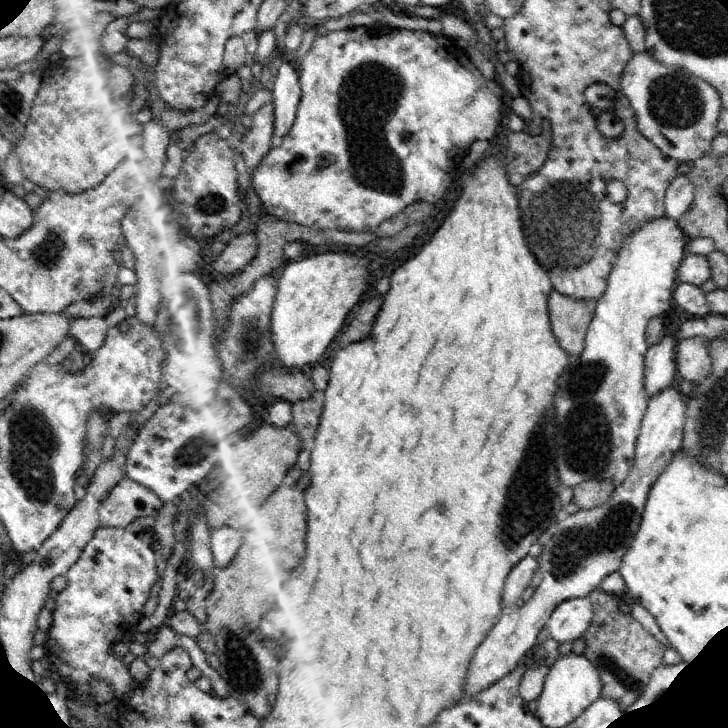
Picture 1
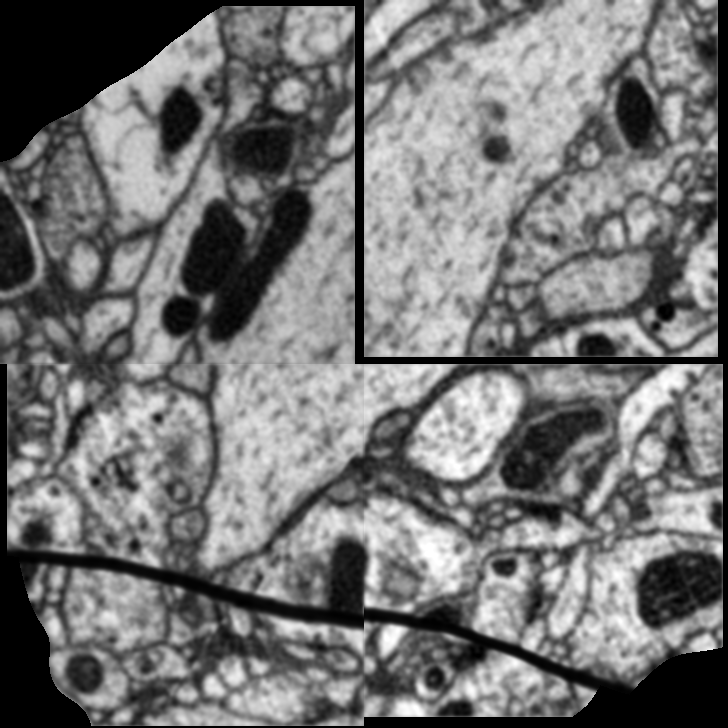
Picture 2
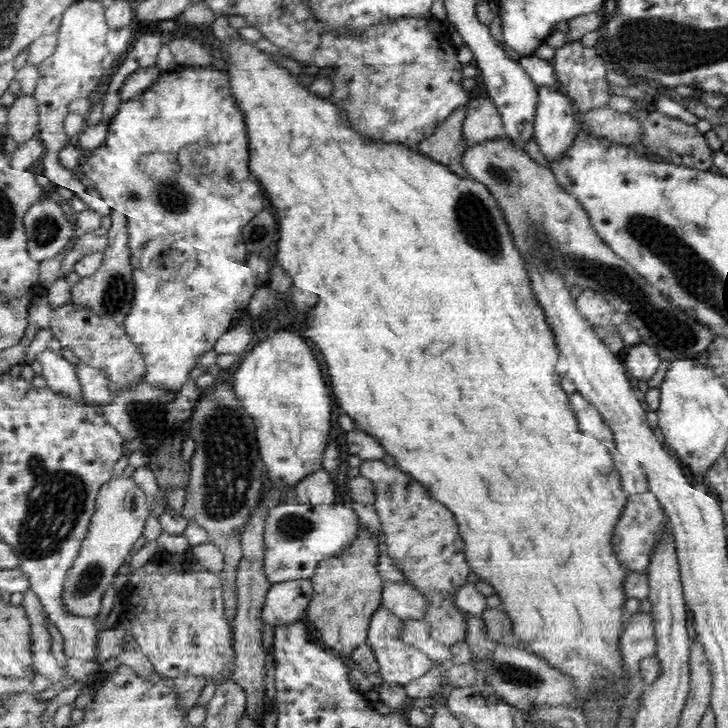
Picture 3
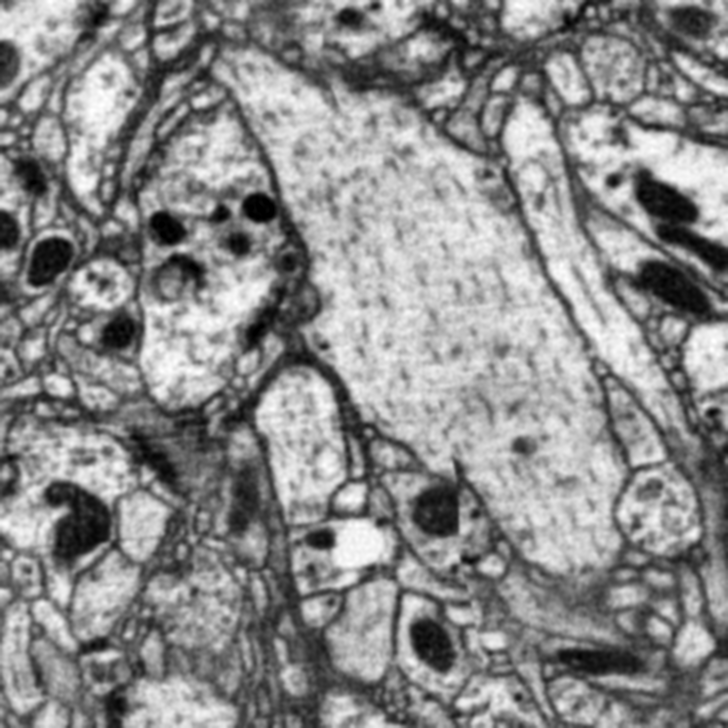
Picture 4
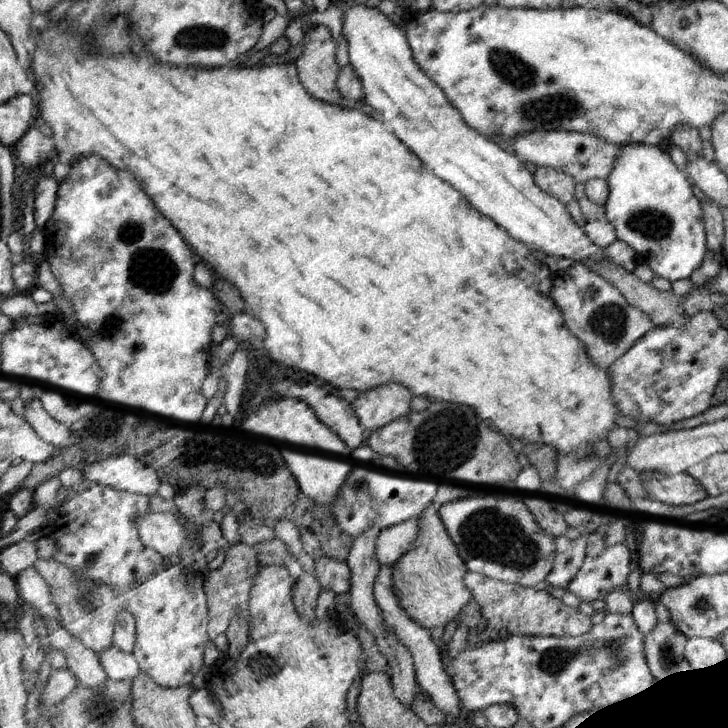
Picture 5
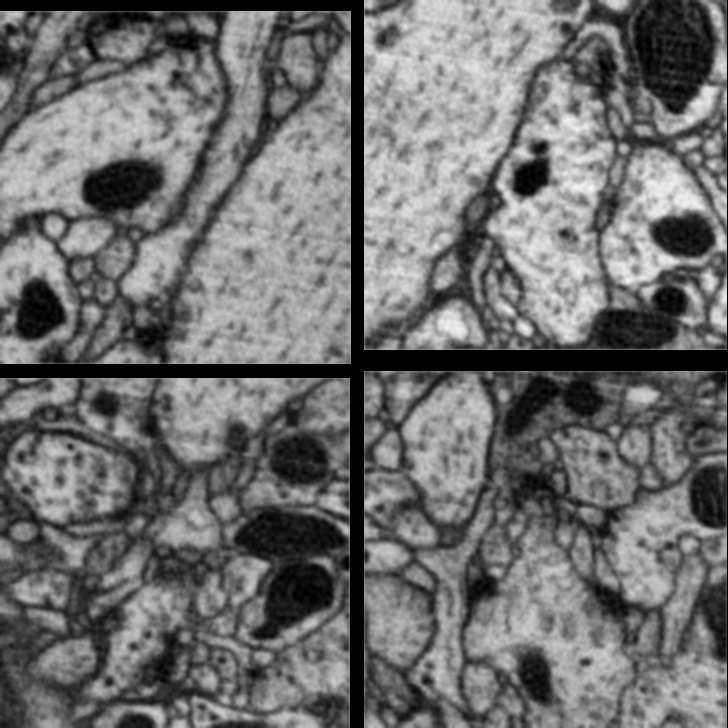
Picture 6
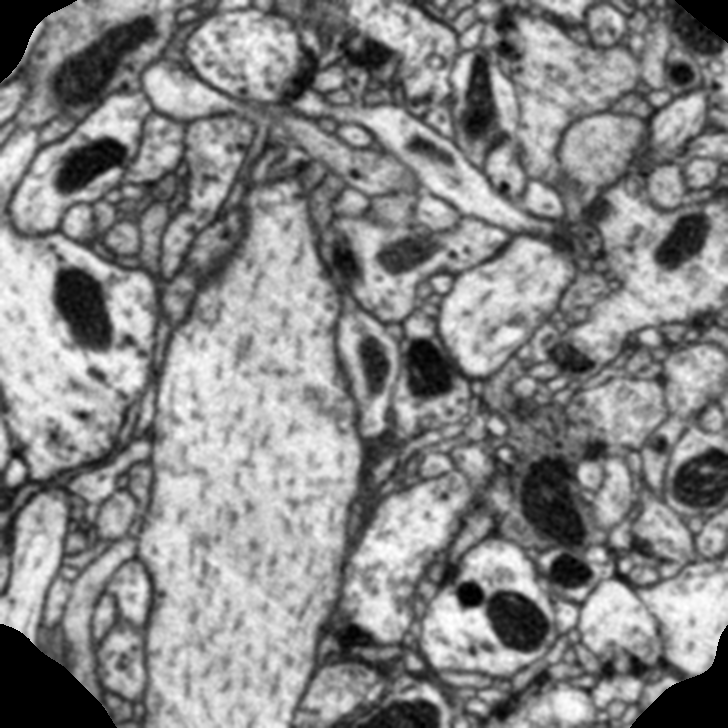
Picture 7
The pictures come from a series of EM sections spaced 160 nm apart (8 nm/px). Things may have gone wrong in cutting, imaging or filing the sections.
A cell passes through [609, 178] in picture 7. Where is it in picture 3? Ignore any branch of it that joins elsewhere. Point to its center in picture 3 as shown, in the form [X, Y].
[348, 591]

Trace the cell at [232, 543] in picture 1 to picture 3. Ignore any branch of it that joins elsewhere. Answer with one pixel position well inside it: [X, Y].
[409, 603]

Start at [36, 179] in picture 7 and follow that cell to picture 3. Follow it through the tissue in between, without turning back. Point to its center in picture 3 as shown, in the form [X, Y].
[695, 414]

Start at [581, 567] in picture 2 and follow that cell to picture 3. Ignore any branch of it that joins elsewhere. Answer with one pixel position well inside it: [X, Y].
[63, 377]

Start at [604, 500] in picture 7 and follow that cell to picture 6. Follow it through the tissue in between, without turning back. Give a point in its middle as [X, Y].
[633, 444]

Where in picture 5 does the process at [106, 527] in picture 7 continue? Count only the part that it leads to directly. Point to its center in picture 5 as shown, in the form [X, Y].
[318, 68]

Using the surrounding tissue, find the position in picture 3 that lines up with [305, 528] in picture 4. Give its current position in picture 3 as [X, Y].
[282, 510]

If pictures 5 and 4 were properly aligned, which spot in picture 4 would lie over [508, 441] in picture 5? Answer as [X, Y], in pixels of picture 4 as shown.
[490, 506]

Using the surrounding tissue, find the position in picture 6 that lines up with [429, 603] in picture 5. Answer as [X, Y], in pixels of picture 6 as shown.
[393, 624]

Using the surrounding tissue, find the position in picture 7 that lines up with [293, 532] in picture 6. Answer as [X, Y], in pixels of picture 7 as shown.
[438, 164]

